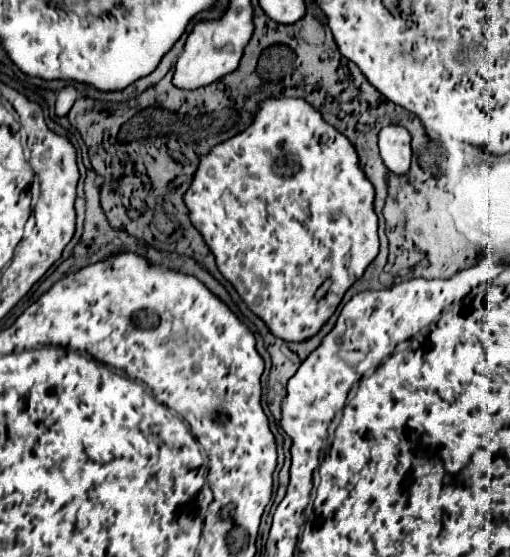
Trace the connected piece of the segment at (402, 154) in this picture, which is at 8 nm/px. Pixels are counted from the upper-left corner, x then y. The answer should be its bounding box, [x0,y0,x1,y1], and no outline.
[378,126,412,176]

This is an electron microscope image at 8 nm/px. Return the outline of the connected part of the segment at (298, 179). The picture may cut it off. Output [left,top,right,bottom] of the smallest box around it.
[184,98,378,342]

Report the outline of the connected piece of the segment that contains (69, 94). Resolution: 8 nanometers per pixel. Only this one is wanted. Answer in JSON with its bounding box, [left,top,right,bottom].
[56,86,78,116]

